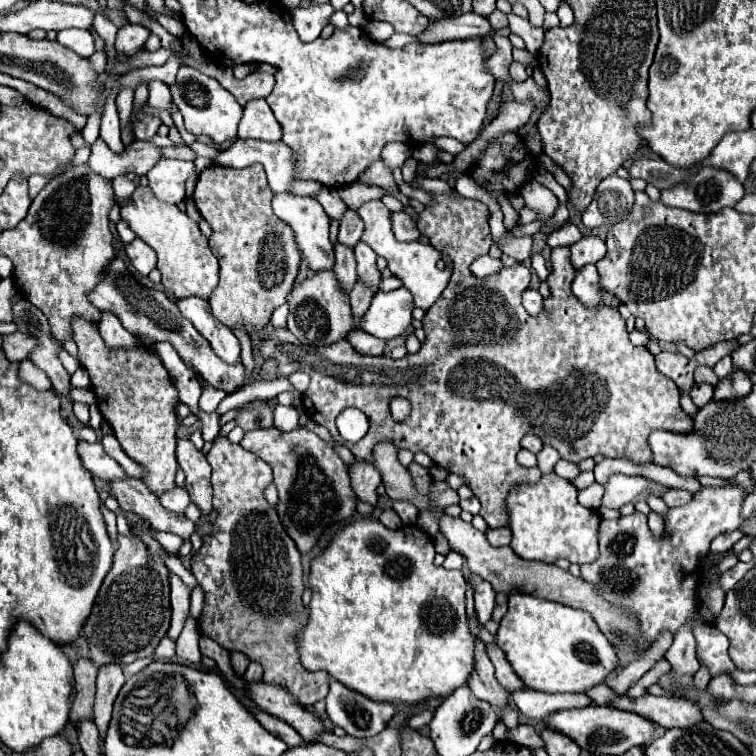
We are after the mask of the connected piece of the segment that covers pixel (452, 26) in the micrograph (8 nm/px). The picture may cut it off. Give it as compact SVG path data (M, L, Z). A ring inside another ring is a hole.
M470 12L468 16L460 16L454 20L436 20L428 30L424 30L418 38L420 42L434 44L446 40L464 40L464 38L482 38L492 32L492 24L484 16L476 16Z

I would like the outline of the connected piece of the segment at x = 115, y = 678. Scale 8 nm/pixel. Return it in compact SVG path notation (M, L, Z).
M106 664L98 668L96 682L96 702L94 702L94 722L100 730L100 740L104 740L104 732L108 728L108 720L112 716L112 704L124 686L124 674L120 664Z

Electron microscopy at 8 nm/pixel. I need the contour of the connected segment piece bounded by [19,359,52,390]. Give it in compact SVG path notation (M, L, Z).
M22 360L19 364L19 376L22 381L30 384L38 390L44 390L44 388L52 388L52 384L46 374L36 368L34 364L28 360Z

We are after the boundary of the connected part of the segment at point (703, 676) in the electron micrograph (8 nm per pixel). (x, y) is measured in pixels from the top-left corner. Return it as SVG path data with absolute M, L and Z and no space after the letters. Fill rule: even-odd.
M700 662L700 668L698 672L694 675L694 682L698 690L703 690L707 687L709 681L711 679L710 673L708 672L708 668L704 666Z

